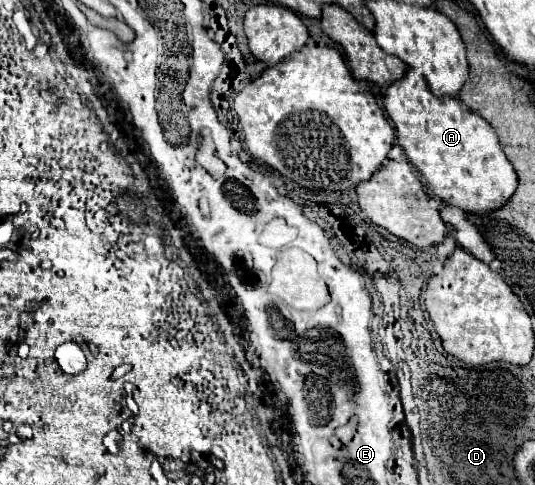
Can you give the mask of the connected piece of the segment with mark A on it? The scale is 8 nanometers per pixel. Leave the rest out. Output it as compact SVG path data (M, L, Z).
M410 68L402 80L390 84L384 92L384 108L394 124L398 144L404 148L408 160L418 168L422 184L444 204L462 208L468 214L484 214L490 210L502 208L518 186L516 172L502 152L496 130L478 114L462 112L458 98L436 98L424 80L414 68Z

